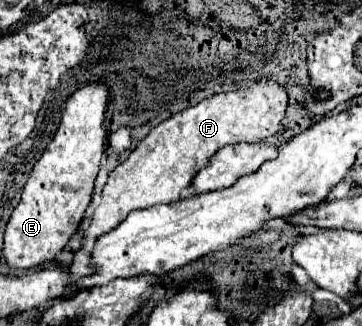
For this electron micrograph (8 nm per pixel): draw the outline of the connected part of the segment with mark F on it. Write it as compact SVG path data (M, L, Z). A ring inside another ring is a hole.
M271 80L257 82L247 90L205 98L203 102L171 116L153 128L149 136L145 136L135 146L129 158L109 172L109 178L101 190L101 204L91 214L89 226L83 232L81 248L73 254L73 264L69 270L71 278L79 282L81 278L95 274L97 268L91 262L91 250L99 236L119 226L133 210L177 202L181 192L191 184L195 170L205 166L207 158L211 158L211 154L215 154L219 148L239 142L257 144L273 136L285 116L285 106L287 94L279 84Z

